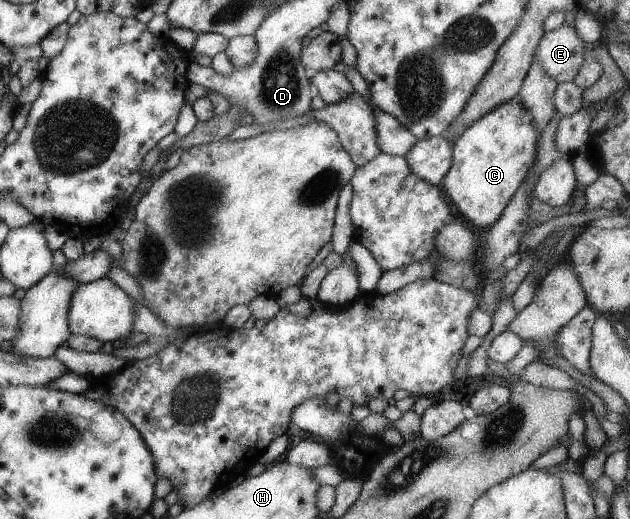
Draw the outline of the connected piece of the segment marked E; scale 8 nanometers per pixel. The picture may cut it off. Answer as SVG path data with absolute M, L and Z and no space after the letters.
M567 23L556 29L544 31L534 50L533 57L543 67L544 73L556 83L573 80L583 62L585 41L576 28Z

